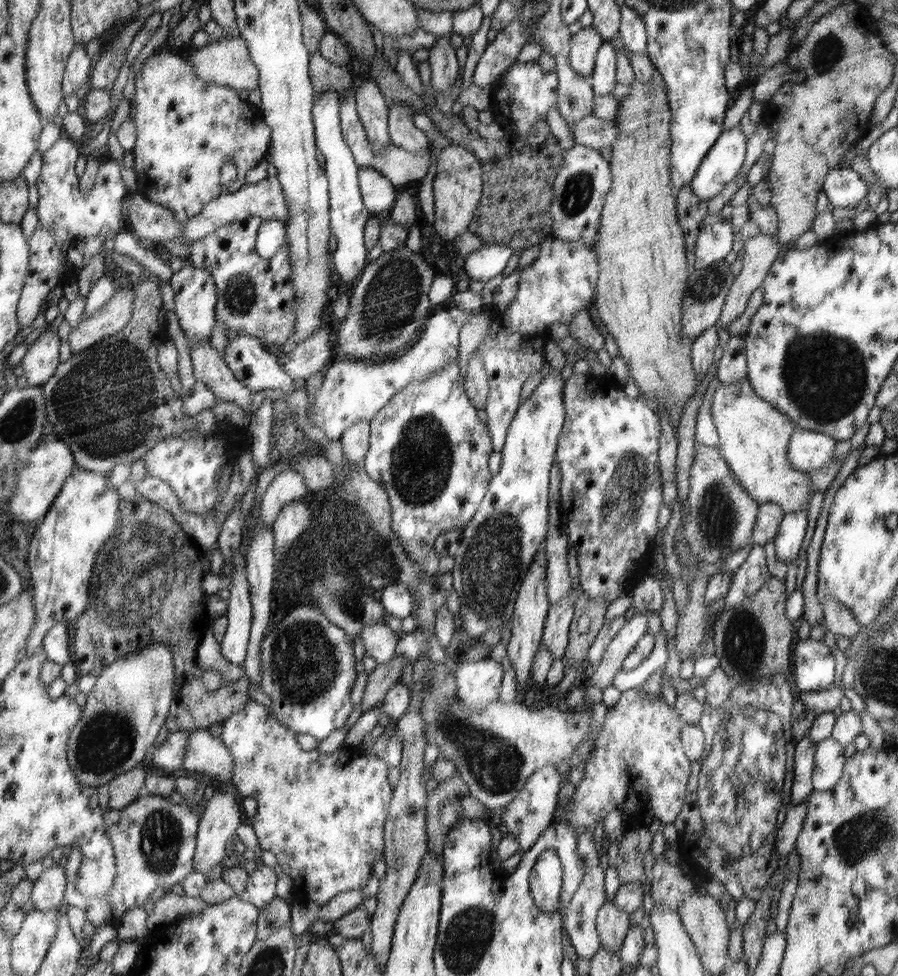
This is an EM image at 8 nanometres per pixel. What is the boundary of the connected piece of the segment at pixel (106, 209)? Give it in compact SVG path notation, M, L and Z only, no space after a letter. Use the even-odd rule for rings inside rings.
M68 136L57 140L43 155L40 175L36 181L38 187L38 200L36 214L39 226L49 226L55 230L55 238L63 250L73 247L81 248L90 236L98 236L103 244L110 245L116 234L121 232L122 222L126 219L122 216L122 200L126 196L126 186L122 182L120 167L122 163L105 157L101 161L92 188L82 194L78 187L79 177L74 172L74 156L76 156L76 144L68 142Z

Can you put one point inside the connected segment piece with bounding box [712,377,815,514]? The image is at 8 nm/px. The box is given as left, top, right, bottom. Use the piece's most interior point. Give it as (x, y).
(754, 436)

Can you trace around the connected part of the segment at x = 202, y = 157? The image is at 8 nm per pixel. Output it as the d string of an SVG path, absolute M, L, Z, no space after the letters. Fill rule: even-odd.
M165 44L162 48L154 52L140 68L140 72L135 79L135 98L134 104L131 106L131 110L135 114L135 123L137 128L137 139L135 146L132 148L131 153L134 157L134 172L137 176L137 192L142 194L144 198L150 199L151 202L160 203L164 208L170 209L178 220L178 223L186 222L189 218L195 217L197 214L203 212L204 206L211 201L216 201L225 192L234 193L236 190L240 190L246 183L246 172L250 168L254 168L259 161L264 160L267 156L267 150L270 144L270 127L263 121L261 111L256 105L250 105L247 101L242 101L239 97L239 91L227 86L218 86L216 84L210 84L204 82L195 77L194 65L190 61L190 54L194 52L191 44L182 48L175 48ZM226 162L233 162L236 164L237 172L236 179L227 185L223 185L220 182L220 169Z

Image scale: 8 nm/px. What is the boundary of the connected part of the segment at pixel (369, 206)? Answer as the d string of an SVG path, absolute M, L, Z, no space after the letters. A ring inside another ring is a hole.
M359 166L360 193L366 210L372 214L388 210L396 202L398 189L378 169Z

